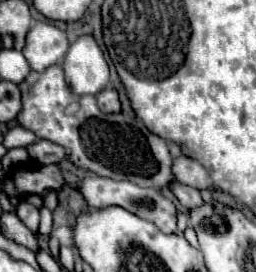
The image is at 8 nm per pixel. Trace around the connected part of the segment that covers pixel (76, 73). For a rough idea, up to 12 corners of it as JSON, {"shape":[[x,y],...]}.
{"shape":[[80,36],[64,58],[76,94],[98,94],[110,80],[94,36]]}

